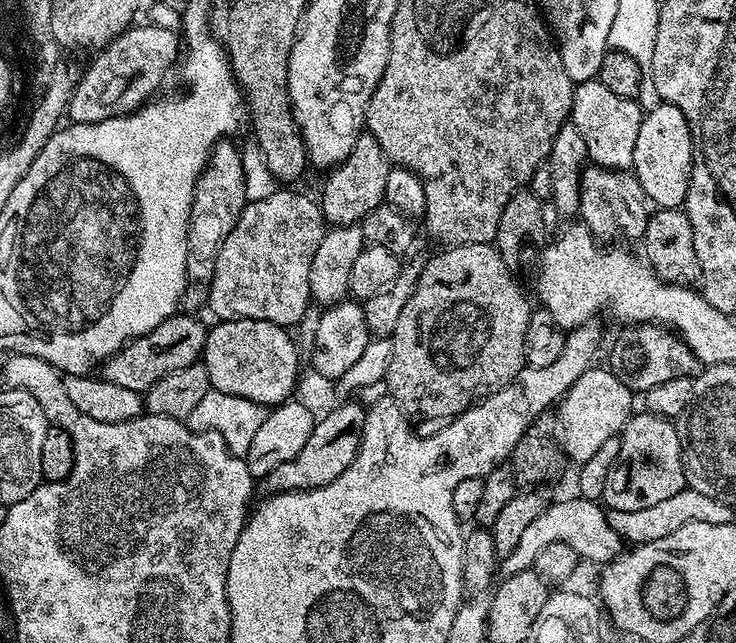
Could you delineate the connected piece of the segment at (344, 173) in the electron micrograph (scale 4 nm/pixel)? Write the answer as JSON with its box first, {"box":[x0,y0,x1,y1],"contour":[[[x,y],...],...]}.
{"box":[318,134,390,228],"contour":[[[362,134],[354,142],[354,150],[346,154],[346,158],[327,173],[324,180],[324,189],[318,195],[318,203],[324,223],[328,226],[341,228],[351,224],[359,224],[370,214],[370,210],[379,208],[384,203],[386,190],[386,174],[390,167],[388,155],[378,146],[373,136]]]}

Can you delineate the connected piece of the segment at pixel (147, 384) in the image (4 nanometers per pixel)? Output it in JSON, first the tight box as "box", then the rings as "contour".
{"box":[103,314,208,394],"contour":[[[177,314],[169,320],[164,320],[154,330],[144,336],[129,340],[123,348],[119,348],[113,356],[103,361],[103,379],[115,382],[126,390],[146,394],[166,374],[174,374],[174,370],[182,370],[186,366],[197,363],[204,355],[208,328],[200,320],[195,320],[195,315]]]}

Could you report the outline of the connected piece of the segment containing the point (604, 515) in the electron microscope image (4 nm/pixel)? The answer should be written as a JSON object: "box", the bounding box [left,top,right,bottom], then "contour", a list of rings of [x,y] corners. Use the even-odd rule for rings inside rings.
{"box":[498,498,622,577],"contour":[[[575,498],[576,500],[560,500],[557,504],[549,503],[534,522],[530,522],[518,541],[518,546],[510,550],[499,561],[498,572],[501,577],[513,576],[519,572],[529,571],[535,565],[538,554],[551,544],[565,544],[576,552],[581,561],[593,560],[596,566],[603,566],[615,560],[622,551],[622,541],[608,524],[608,512],[597,501]]]}

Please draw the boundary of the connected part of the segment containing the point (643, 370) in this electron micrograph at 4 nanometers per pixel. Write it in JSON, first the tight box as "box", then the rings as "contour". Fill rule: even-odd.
{"box":[609,325,700,394],"contour":[[[627,325],[612,344],[609,369],[629,389],[638,394],[680,377],[693,377],[700,368],[699,360],[684,341],[663,325]]]}

